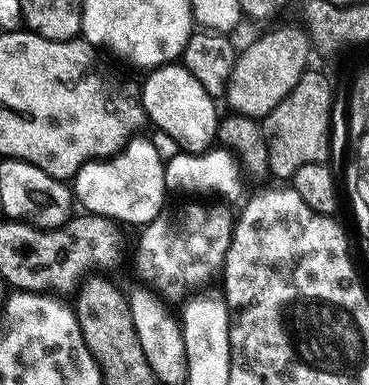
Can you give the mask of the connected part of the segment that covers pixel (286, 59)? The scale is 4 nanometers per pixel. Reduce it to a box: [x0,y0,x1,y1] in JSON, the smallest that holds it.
[225,25,312,119]

